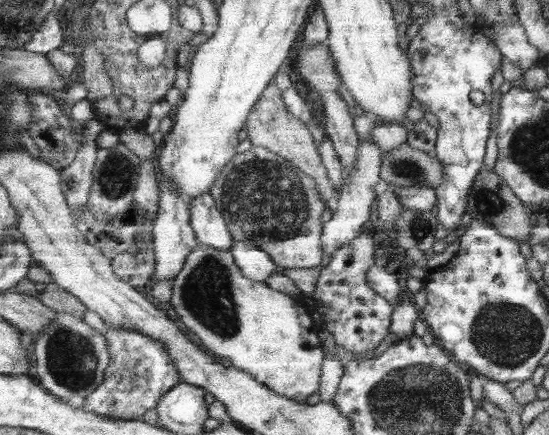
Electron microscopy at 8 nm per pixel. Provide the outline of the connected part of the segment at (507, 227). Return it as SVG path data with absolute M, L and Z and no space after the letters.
M484 167L474 181L466 213L476 220L491 223L499 230L499 233L502 233L505 237L514 238L522 244L529 241L531 231L533 231L533 225L531 225L532 210L526 207L503 177L494 169L488 167Z

